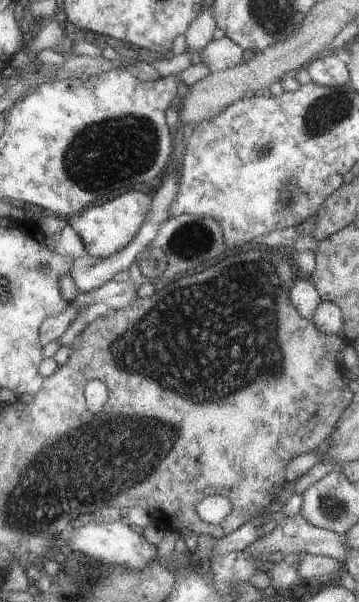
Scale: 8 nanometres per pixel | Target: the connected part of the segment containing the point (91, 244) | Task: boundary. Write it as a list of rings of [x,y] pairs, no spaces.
[[[129,190],[113,200],[107,200],[97,206],[89,206],[81,214],[67,218],[67,226],[71,226],[79,234],[81,242],[85,244],[87,254],[91,254],[95,258],[107,258],[107,256],[123,250],[135,238],[135,234],[139,232],[141,224],[147,218],[151,202],[153,202],[153,198],[149,198],[147,194]]]

